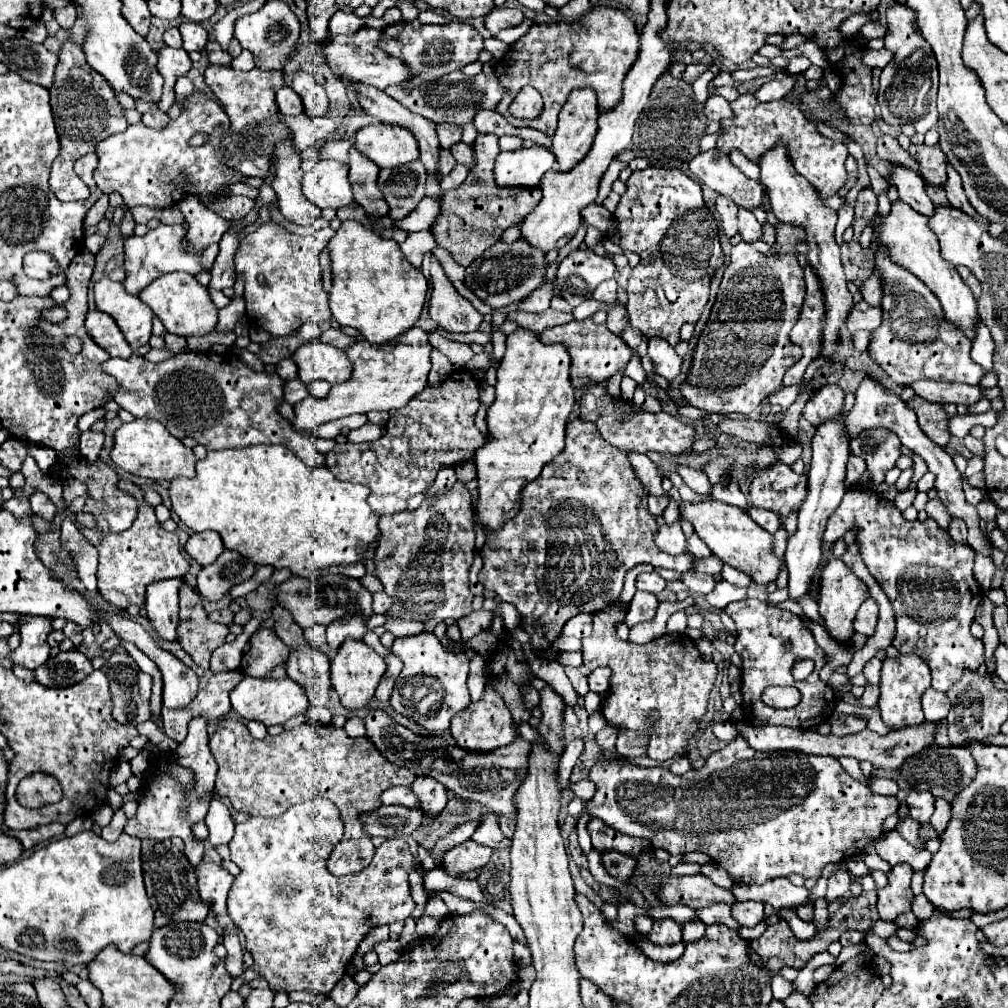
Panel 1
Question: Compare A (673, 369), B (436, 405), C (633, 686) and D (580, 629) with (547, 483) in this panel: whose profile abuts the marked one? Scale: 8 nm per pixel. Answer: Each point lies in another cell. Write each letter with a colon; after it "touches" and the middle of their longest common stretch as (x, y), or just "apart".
A: apart
B: apart
C: touches (606, 607)
D: touches (573, 616)

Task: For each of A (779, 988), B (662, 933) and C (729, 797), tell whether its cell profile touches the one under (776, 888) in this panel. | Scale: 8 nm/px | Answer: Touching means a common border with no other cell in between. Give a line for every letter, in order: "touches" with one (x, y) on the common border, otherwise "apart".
A: apart
B: apart
C: touches (762, 883)

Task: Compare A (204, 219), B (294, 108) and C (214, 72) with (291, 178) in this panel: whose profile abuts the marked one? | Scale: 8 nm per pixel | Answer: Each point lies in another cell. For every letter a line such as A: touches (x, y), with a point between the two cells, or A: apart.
A: apart
B: apart
C: touches (275, 142)

